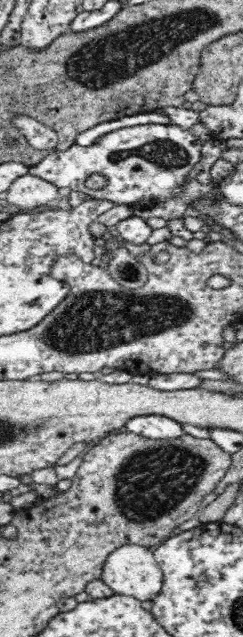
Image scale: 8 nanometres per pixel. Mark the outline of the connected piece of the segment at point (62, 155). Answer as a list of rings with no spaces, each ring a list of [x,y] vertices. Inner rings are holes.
[[[140,124],[113,130],[89,148],[75,144],[68,150],[53,151],[39,164],[29,167],[28,174],[57,188],[71,188],[71,191],[85,193],[93,200],[107,200],[132,209],[148,209],[185,190],[190,180],[188,174],[201,158],[203,144],[187,129],[177,125]],[[95,174],[107,179],[107,185],[101,190],[86,186],[86,181]]]

